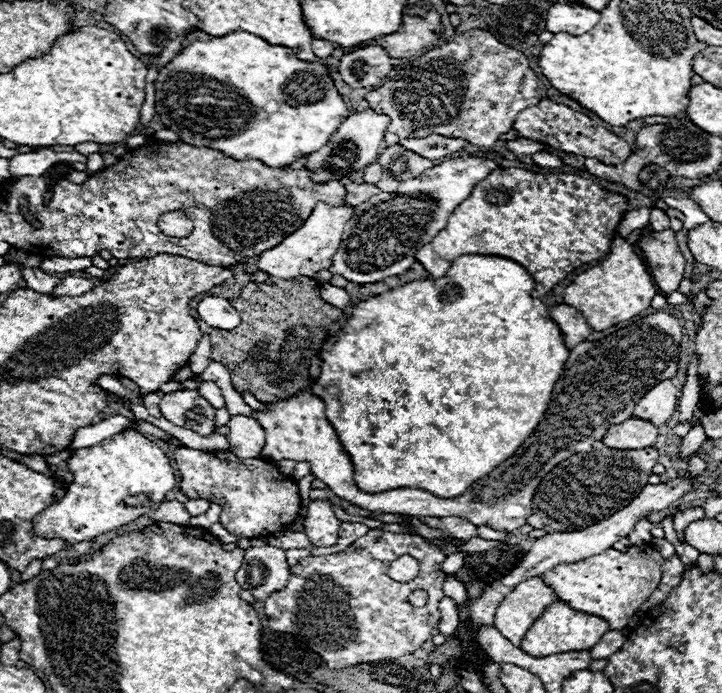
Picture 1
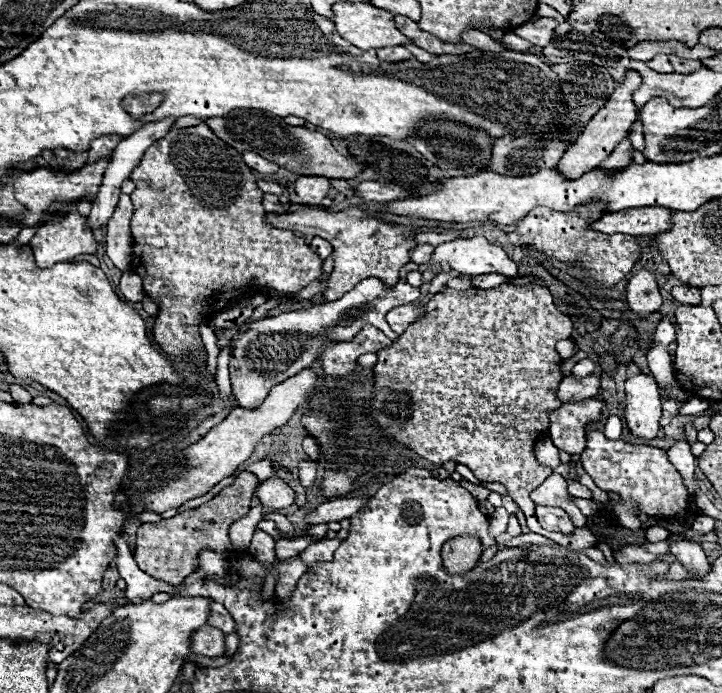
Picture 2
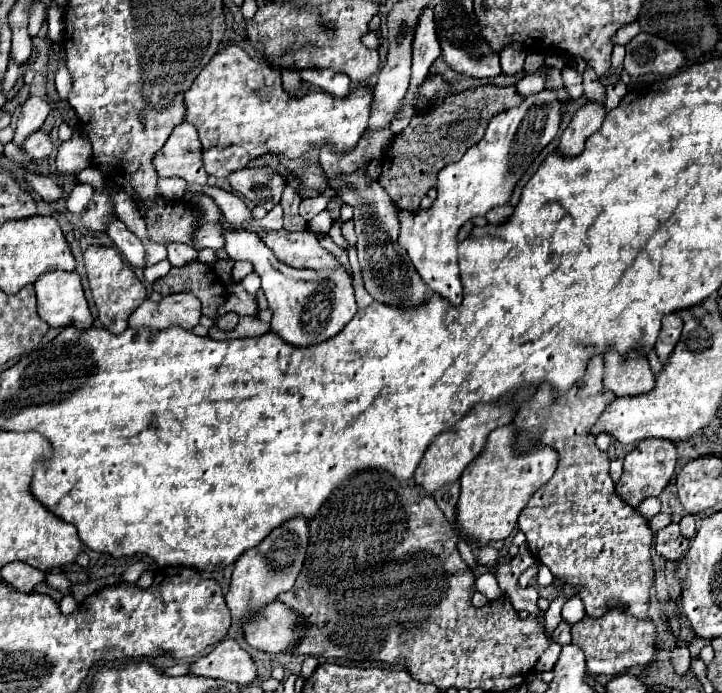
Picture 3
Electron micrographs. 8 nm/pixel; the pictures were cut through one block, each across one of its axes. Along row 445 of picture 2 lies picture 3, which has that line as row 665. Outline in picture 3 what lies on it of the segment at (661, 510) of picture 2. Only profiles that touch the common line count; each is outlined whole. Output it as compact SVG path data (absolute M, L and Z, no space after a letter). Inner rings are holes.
M612 608L602 618L582 618L572 626L572 644L576 644L584 656L588 672L592 674L618 674L630 666L646 666L654 660L656 628L650 620L634 620L622 610Z

